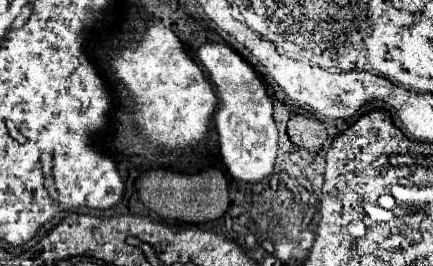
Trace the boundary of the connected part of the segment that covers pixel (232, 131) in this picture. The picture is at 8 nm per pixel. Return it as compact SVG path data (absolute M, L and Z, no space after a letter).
M205 43L197 51L211 83L217 89L219 109L215 113L215 125L219 131L219 145L223 163L233 179L245 183L259 183L273 173L277 157L277 125L273 121L273 103L267 91L253 71L253 67L231 47L221 43Z

